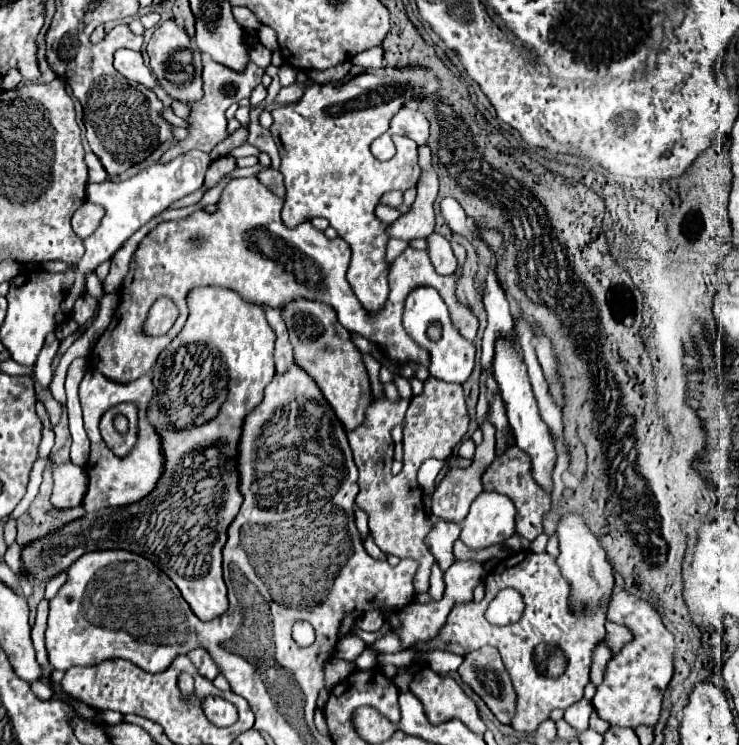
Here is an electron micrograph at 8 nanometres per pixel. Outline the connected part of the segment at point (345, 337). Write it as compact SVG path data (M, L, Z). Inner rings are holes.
M296 298L280 308L286 328L290 332L290 344L294 348L294 362L306 370L328 398L338 420L344 426L358 426L364 418L366 406L372 400L368 372L362 364L360 350L352 344L350 332L338 322L336 312L318 300Z

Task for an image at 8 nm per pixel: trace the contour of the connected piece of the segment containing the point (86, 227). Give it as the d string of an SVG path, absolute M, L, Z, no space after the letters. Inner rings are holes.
M84 202L78 212L72 216L72 228L80 238L88 238L102 220L102 206L96 206L92 202Z

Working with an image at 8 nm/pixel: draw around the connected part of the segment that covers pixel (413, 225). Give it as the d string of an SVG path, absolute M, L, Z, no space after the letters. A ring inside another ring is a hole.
M420 146L418 156L420 156L420 166L426 170L422 176L422 190L418 190L418 196L410 206L410 210L390 224L390 228L386 230L390 238L412 240L412 238L426 238L428 234L434 232L432 204L438 194L438 178L430 166L430 148Z

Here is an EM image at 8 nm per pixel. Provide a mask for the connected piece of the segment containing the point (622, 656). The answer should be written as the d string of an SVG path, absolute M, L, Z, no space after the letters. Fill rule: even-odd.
M622 594L622 600L624 604L618 604L616 596L610 606L610 618L626 626L634 638L608 662L604 682L598 686L592 704L598 710L598 716L610 724L630 728L654 726L660 718L664 690L672 678L672 656L676 652L674 636L664 628L658 612L646 600L628 594Z

